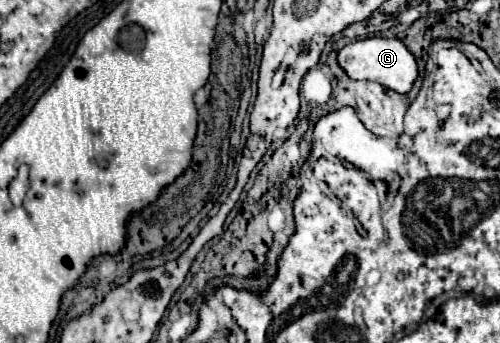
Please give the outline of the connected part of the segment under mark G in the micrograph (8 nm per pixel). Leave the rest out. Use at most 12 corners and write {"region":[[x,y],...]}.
{"region":[[365,38],[339,50],[353,80],[407,94],[419,76],[399,38]]}

